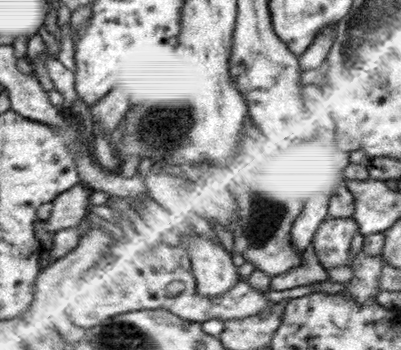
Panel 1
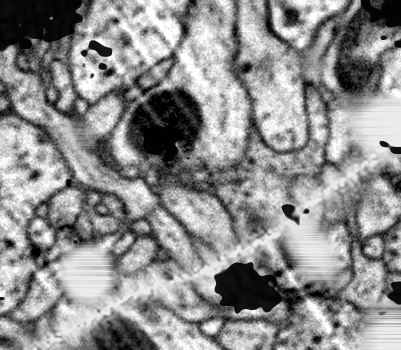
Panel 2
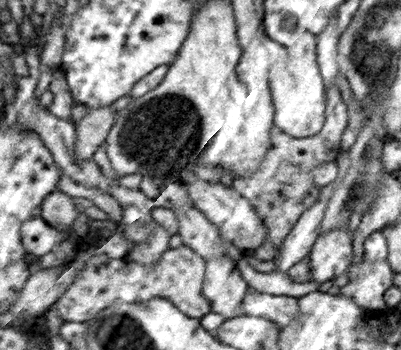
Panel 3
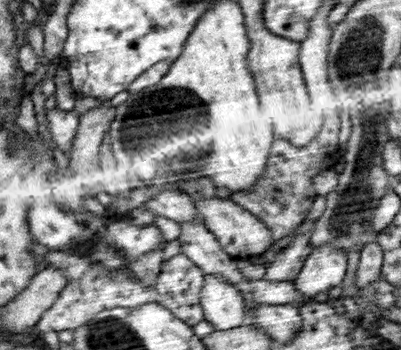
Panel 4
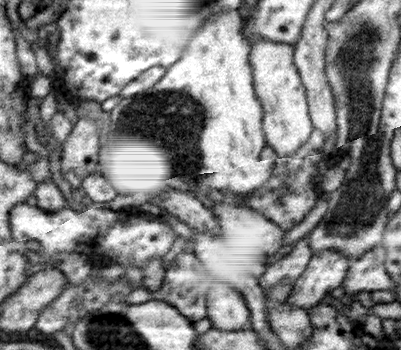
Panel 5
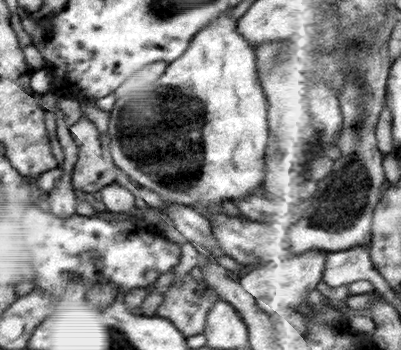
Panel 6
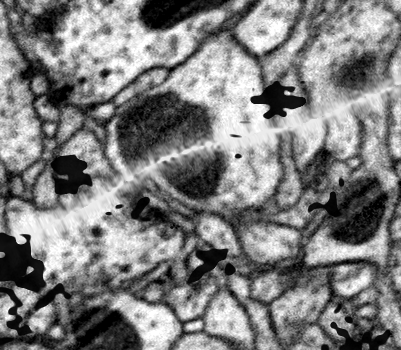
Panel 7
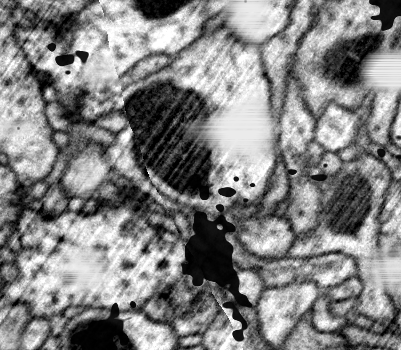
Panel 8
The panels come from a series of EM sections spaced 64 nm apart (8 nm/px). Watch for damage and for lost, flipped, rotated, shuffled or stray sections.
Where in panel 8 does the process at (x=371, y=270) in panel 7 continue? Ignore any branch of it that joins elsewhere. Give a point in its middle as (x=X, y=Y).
(x=327, y=271)

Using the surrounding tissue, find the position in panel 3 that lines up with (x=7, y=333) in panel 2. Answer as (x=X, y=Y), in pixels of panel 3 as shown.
(x=22, y=319)

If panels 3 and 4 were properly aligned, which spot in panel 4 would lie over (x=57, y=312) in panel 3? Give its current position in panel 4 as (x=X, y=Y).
(x=53, y=320)

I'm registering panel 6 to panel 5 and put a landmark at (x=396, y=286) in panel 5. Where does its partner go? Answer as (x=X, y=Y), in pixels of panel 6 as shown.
(x=380, y=278)

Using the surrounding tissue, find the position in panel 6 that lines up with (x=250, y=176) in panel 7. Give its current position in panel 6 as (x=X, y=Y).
(x=235, y=177)

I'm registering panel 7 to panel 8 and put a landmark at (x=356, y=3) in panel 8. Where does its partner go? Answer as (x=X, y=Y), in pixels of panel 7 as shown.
(x=355, y=18)

